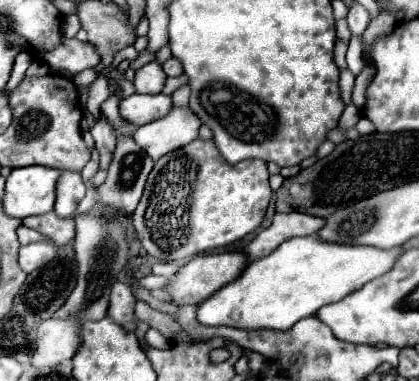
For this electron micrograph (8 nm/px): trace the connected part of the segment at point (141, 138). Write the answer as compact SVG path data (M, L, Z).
M177 108L159 118L151 124L139 126L135 130L133 140L153 158L159 160L167 152L173 152L175 148L183 148L185 144L193 142L199 132L199 118L189 108Z

